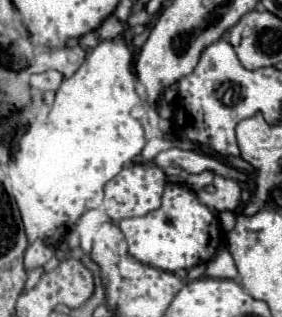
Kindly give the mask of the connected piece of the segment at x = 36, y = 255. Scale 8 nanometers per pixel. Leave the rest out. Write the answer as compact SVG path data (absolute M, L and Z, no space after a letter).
M37 239L35 243L31 243L27 249L25 249L25 255L23 255L23 263L25 263L25 269L35 269L35 267L43 267L51 257L55 255L55 249L51 245L47 245L45 241Z

